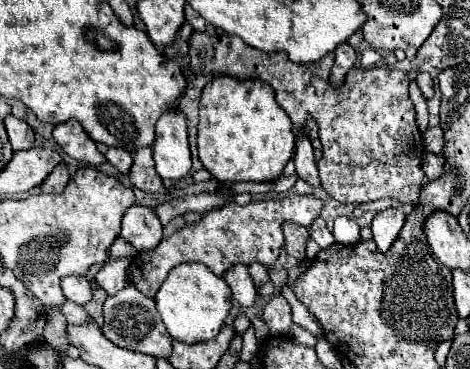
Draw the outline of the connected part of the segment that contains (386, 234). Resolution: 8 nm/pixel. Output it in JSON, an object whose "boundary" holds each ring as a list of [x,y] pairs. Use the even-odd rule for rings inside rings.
{"boundary":[[[389,207],[375,215],[371,229],[373,229],[373,239],[381,251],[387,251],[393,245],[403,223],[405,223],[405,213],[399,207]]]}

